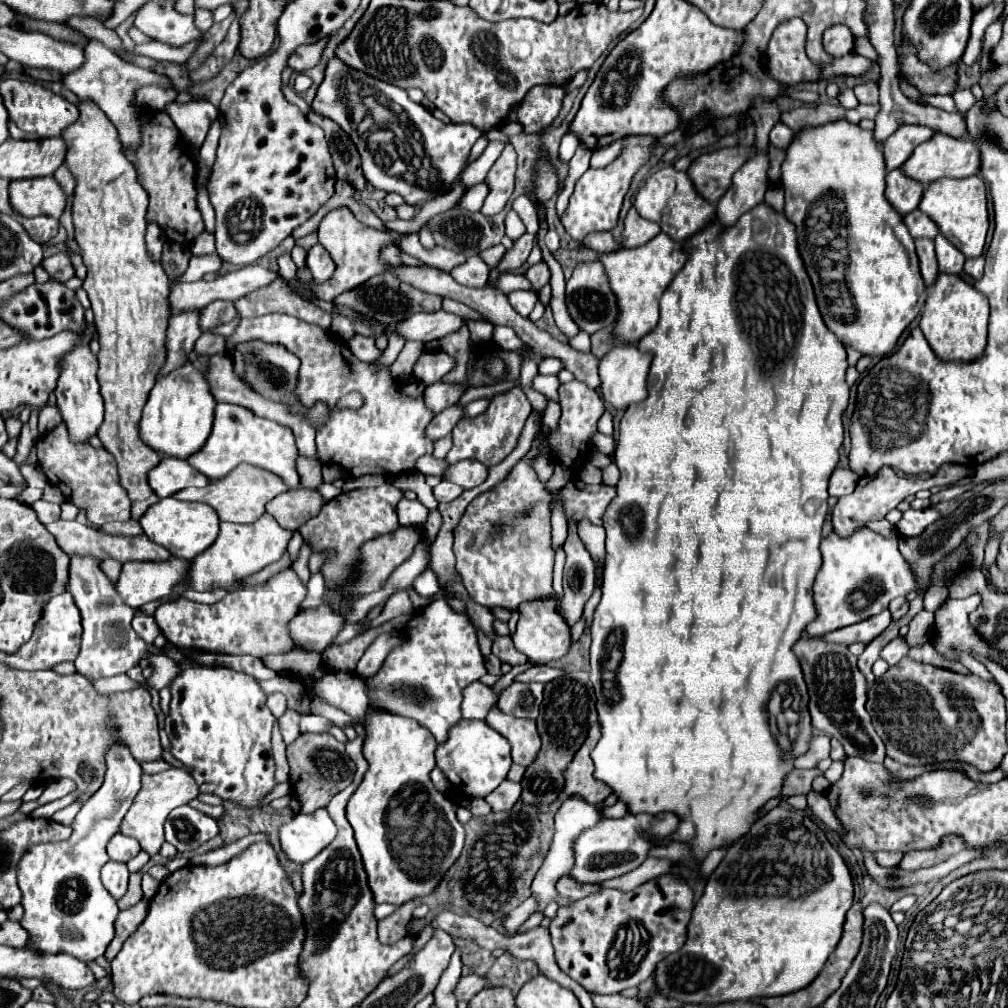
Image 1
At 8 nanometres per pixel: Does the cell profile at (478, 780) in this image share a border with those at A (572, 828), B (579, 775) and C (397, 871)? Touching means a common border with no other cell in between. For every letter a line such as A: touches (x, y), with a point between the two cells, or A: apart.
A: apart
B: apart
C: touches (434, 754)

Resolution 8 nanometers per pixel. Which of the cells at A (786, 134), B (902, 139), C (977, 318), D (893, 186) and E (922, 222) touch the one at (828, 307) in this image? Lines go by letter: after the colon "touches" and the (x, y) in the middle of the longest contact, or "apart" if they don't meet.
A: touches (791, 141)
B: touches (884, 157)
C: touches (923, 305)
D: touches (888, 200)
E: touches (907, 229)

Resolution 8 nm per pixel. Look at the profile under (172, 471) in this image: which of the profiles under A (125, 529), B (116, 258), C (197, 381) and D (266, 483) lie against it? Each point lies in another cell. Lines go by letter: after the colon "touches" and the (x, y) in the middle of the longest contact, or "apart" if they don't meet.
A: apart
B: touches (147, 479)
C: touches (174, 457)
D: touches (182, 488)

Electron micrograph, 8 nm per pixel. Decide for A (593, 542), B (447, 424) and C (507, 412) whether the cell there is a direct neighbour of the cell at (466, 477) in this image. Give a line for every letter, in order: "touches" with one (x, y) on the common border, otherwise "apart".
A: apart
B: apart
C: touches (470, 459)

